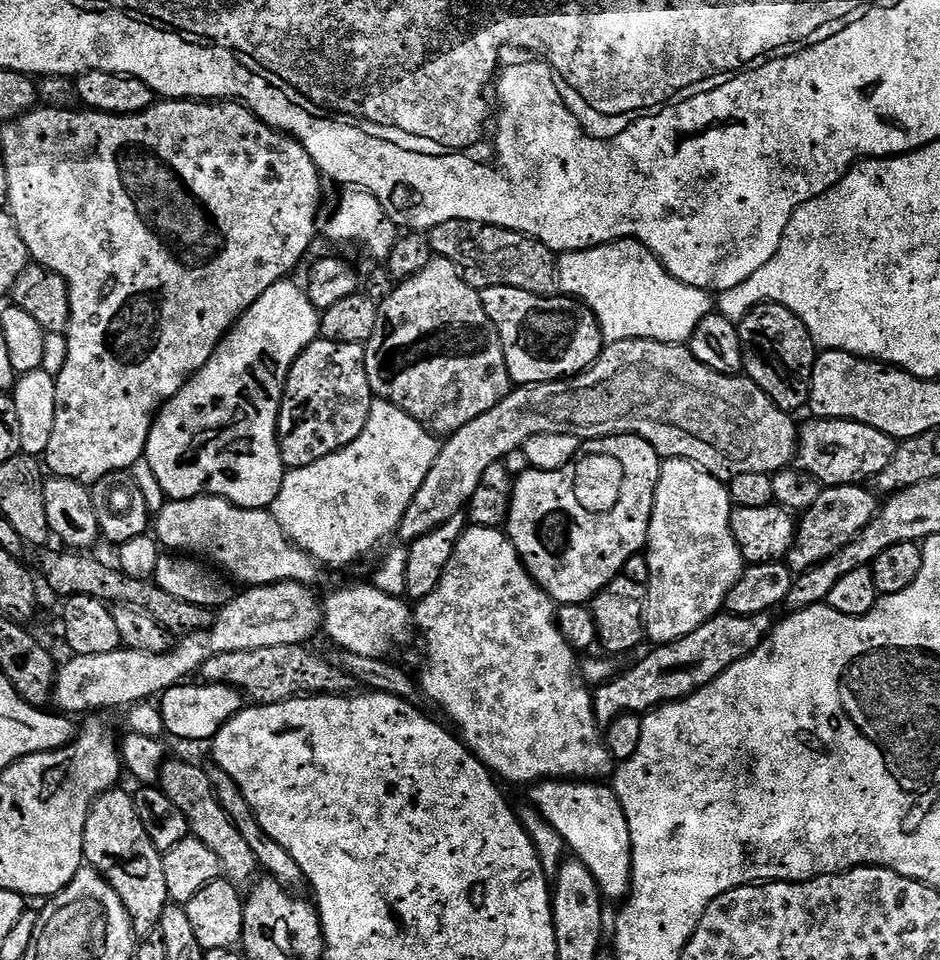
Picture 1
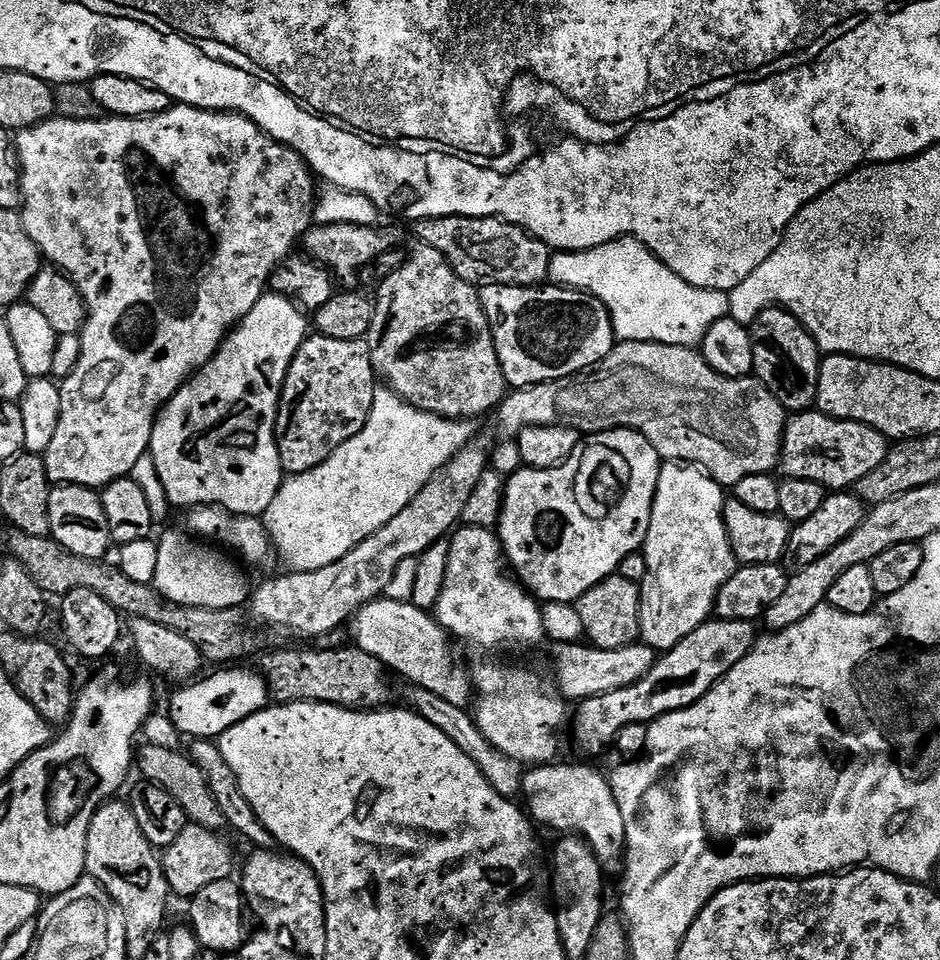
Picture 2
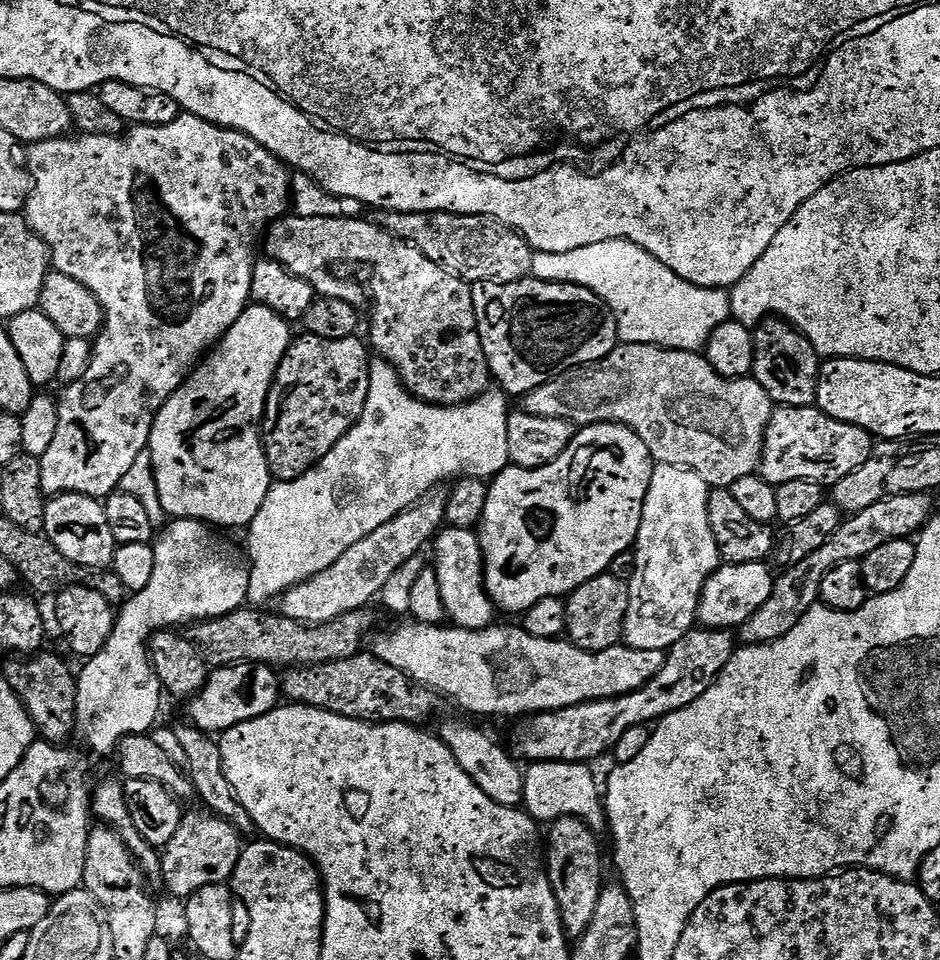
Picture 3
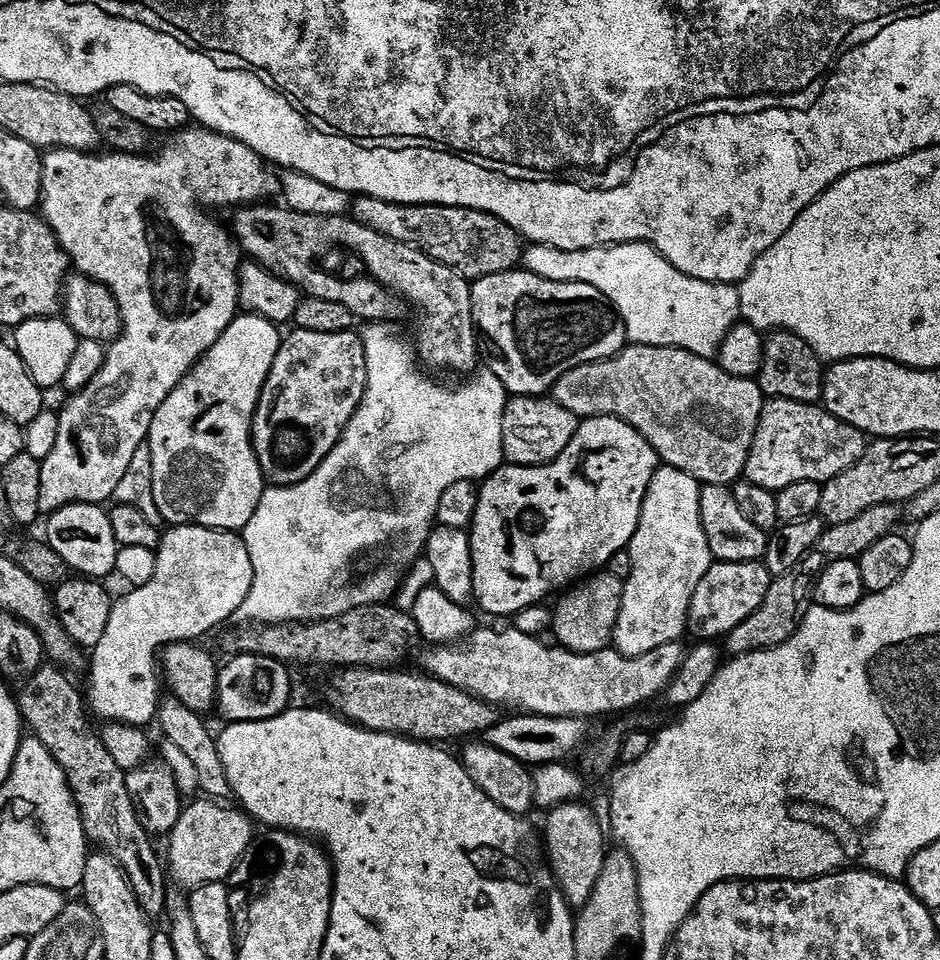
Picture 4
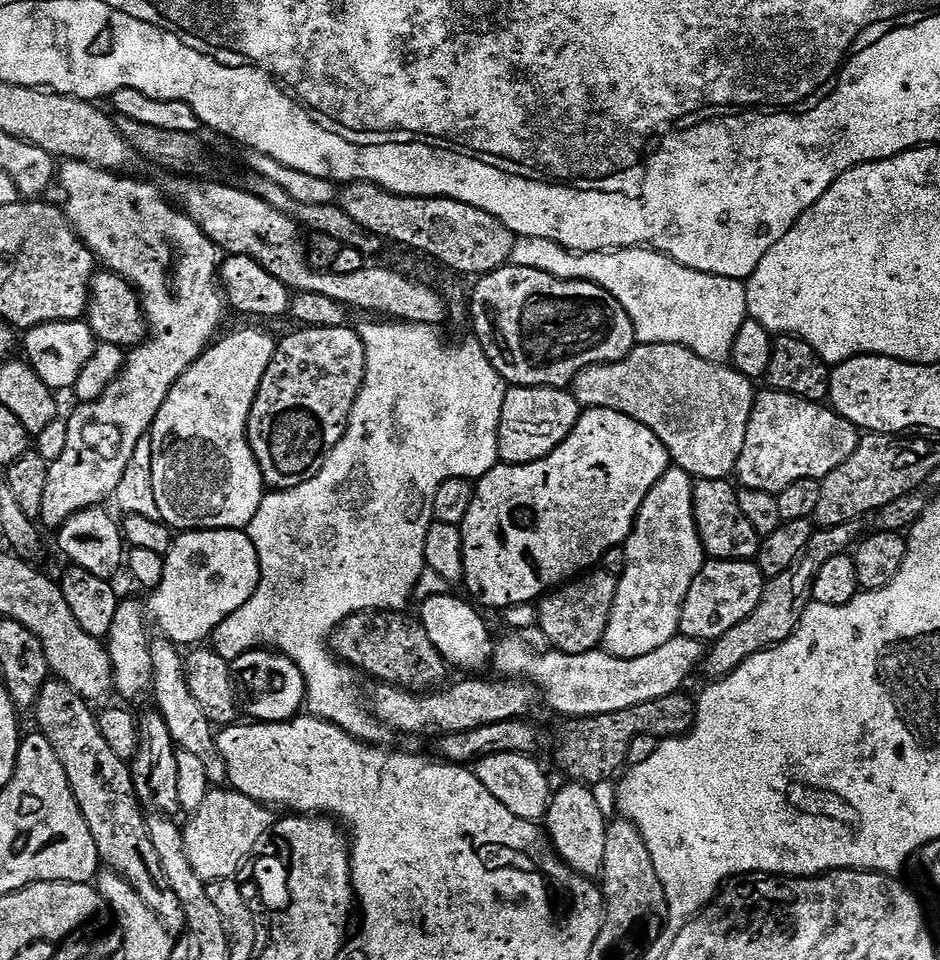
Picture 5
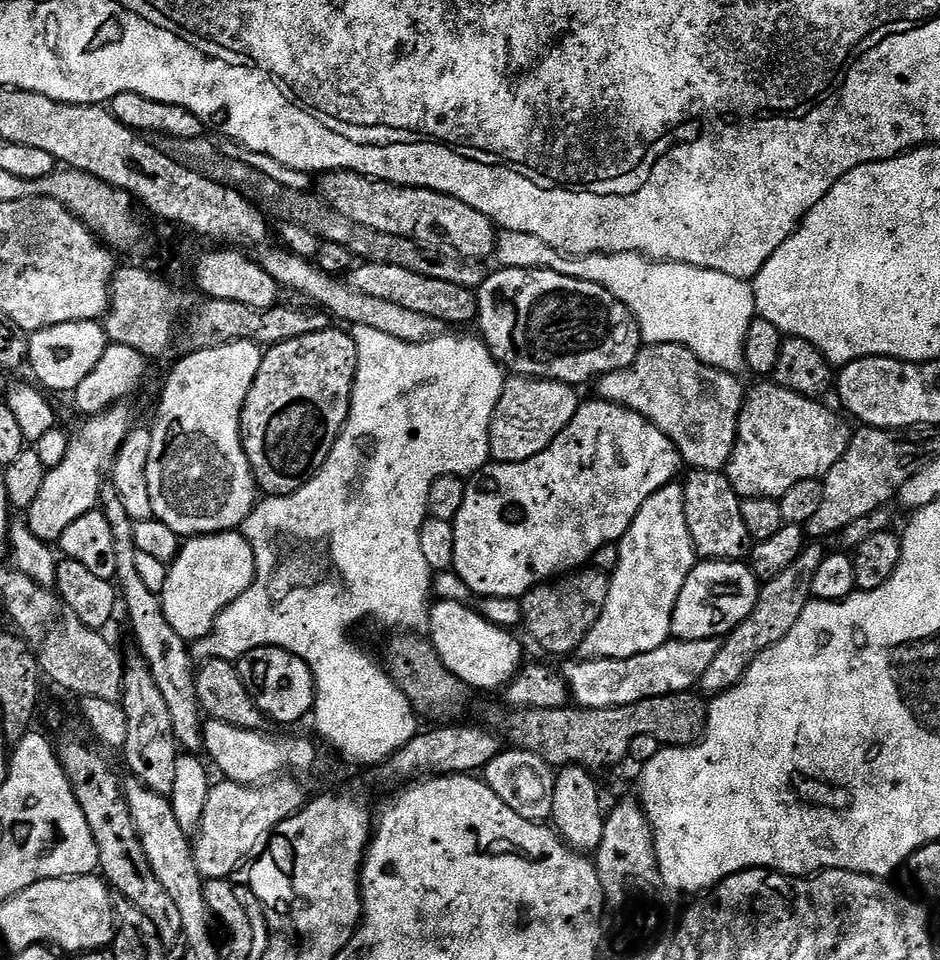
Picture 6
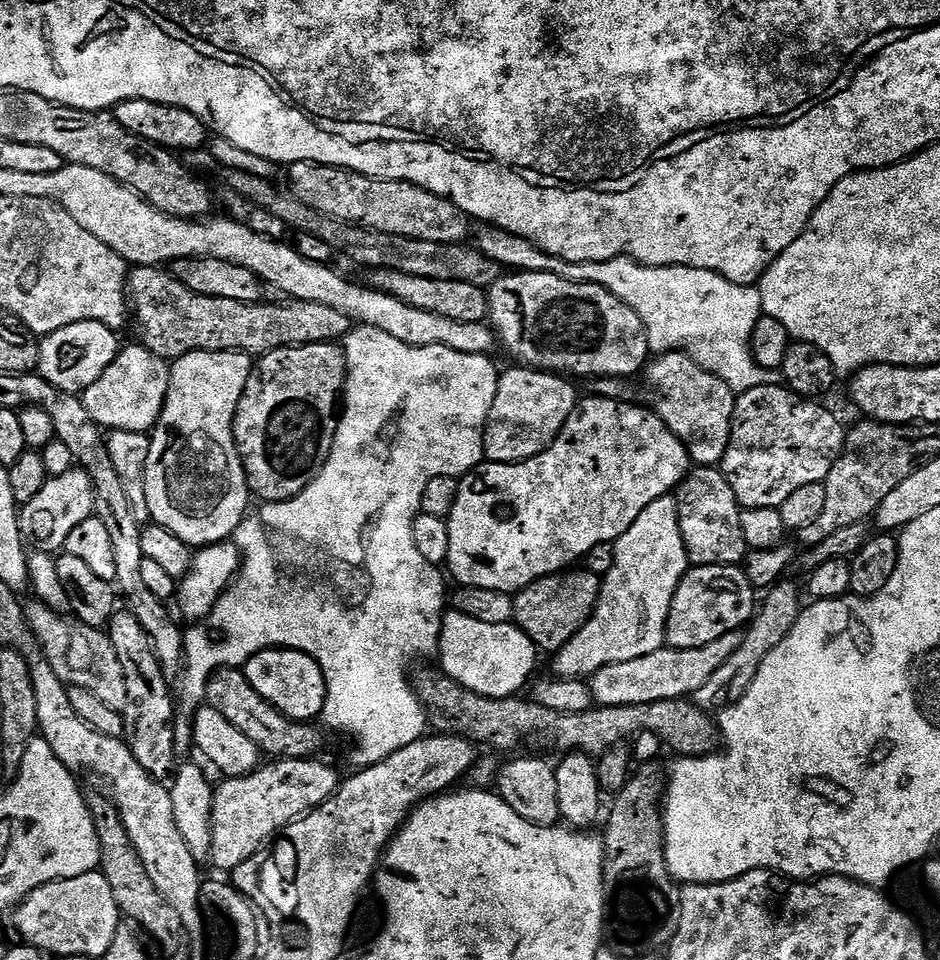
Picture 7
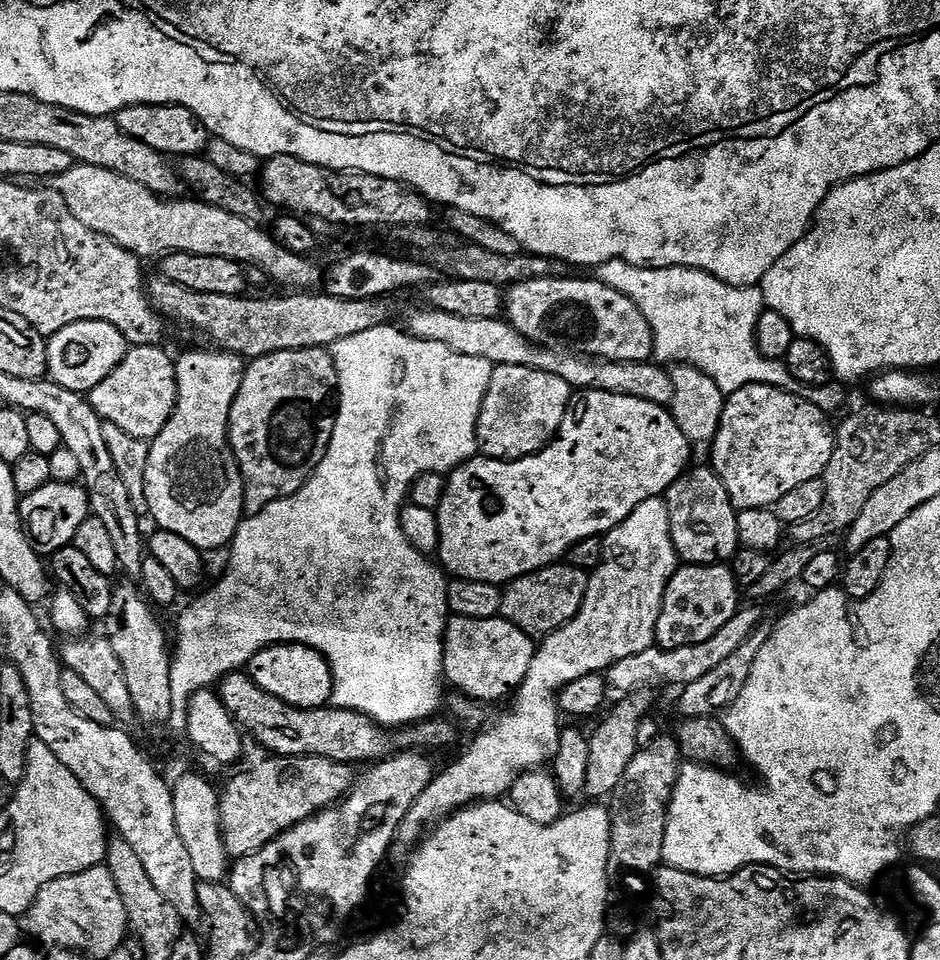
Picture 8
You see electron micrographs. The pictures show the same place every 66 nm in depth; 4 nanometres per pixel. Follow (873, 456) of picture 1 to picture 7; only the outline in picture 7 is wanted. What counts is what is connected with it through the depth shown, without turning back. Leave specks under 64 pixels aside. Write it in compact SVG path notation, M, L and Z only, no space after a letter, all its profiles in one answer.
M779 383L763 384L762 386L754 386L750 390L739 393L736 396L736 409L732 414L732 433L728 439L724 459L720 461L718 467L724 473L726 482L730 482L730 490L734 490L736 500L740 504L741 509L745 508L779 508L782 502L786 502L786 498L790 498L790 494L794 494L794 490L798 490L798 486L806 486L807 484L818 484L826 480L827 475L834 466L834 462L844 452L844 439L846 428L840 425L840 420L828 408L823 408L823 403L817 402L815 399L800 396L797 392L793 392L787 386L781 386Z

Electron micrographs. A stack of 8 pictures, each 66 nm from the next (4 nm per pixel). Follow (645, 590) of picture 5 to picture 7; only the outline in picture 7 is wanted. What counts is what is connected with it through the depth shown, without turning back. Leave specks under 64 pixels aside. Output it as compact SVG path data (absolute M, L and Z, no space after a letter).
M669 494L650 502L626 531L614 541L613 568L602 576L600 596L592 617L555 653L556 668L564 678L586 678L607 664L630 662L665 647L664 627L668 621L672 595L678 590L680 579L689 570L690 557L682 542L678 526L678 506L675 495Z

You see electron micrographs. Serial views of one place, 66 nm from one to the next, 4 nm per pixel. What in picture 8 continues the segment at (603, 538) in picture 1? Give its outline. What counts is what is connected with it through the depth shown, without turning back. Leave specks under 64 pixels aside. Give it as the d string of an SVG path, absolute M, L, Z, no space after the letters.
M583 389L577 391L571 402L568 404L568 409L564 415L564 421L560 427L560 431L557 432L555 440L552 441L548 447L543 448L542 451L538 452L535 456L523 456L521 460L490 460L487 458L473 458L467 460L465 464L460 464L458 467L453 468L451 472L447 473L446 479L443 481L442 491L438 496L438 503L435 505L434 511L436 514L436 521L438 522L438 530L440 531L440 546L438 549L438 557L440 556L439 563L442 565L445 573L449 577L458 579L458 580L473 580L474 582L484 582L495 584L497 586L507 586L512 583L512 581L522 578L526 574L531 572L537 572L543 568L548 568L551 564L563 561L567 557L568 552L571 551L576 544L582 542L584 539L590 539L591 536L603 537L605 534L610 531L614 526L618 526L621 522L630 515L631 512L639 506L642 502L646 502L650 498L655 496L663 497L668 491L668 487L674 483L680 476L684 475L685 472L689 471L690 463L688 464L688 459L691 458L692 452L694 452L693 445L688 443L686 434L682 434L682 430L678 430L678 422L674 422L671 411L665 405L655 404L652 401L643 400L640 397L627 396L624 393L612 393L612 392L603 392L602 389Z

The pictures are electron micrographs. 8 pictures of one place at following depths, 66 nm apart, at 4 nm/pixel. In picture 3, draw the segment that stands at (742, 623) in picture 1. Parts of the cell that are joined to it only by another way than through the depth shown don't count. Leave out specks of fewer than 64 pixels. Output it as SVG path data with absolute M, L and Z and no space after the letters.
M697 627L686 633L672 648L667 649L664 668L638 690L625 696L615 696L605 700L591 700L585 704L575 704L569 708L559 708L553 712L532 714L512 740L516 743L517 757L525 756L525 761L553 760L563 764L588 764L599 758L603 752L611 753L618 738L630 730L630 726L651 725L674 710L690 706L722 674L726 662L736 653L738 640L731 631L723 628Z

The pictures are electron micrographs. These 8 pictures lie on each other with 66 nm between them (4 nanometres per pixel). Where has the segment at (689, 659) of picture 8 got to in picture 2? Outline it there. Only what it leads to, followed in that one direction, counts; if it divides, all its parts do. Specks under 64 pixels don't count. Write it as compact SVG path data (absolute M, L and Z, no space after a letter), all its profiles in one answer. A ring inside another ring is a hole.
M387 598L372 600L360 609L350 621L355 647L361 648L366 654L374 657L389 673L397 672L410 684L417 684L450 702L458 708L467 709L470 704L470 672L456 661L456 652L452 649L453 637L448 635L441 624L436 622L435 615L423 608L415 608L411 602L392 601ZM633 642L618 650L602 651L587 643L562 644L556 651L556 684L559 695L568 702L588 700L592 696L601 696L610 690L622 690L650 670L658 655L655 648L643 642Z

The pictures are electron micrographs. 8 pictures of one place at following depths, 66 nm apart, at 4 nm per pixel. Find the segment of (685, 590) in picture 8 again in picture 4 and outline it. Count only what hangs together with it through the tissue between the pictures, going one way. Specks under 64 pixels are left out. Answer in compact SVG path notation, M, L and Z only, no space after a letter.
M762 562L713 563L706 578L698 582L698 590L694 590L688 611L687 631L700 636L696 638L704 642L715 641L715 636L727 637L734 626L746 622L746 618L750 618L750 614L754 614L754 610L762 606L762 598L766 598L773 579Z

